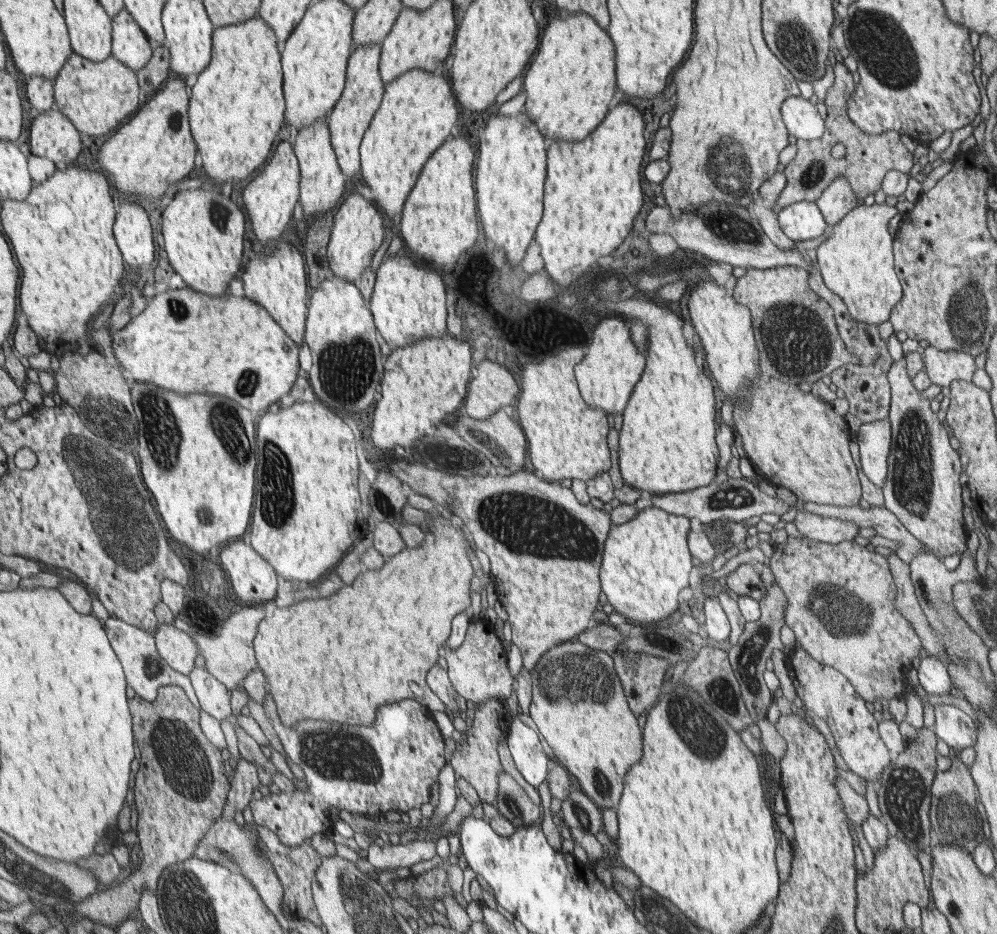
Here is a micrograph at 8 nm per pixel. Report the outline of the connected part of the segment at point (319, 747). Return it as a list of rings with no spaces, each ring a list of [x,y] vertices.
[[[272,692],[266,693],[264,708],[289,759],[302,768],[308,785],[308,791],[297,789],[294,793],[275,789],[270,797],[252,797],[249,803],[255,824],[272,830],[284,846],[298,846],[303,844],[304,840],[312,841],[314,836],[322,836],[323,833],[333,831],[330,808],[368,816],[384,815],[390,810],[396,810],[401,814],[415,808],[420,809],[420,806],[426,804],[430,798],[430,786],[437,781],[441,768],[446,766],[444,740],[440,736],[440,730],[436,728],[436,722],[425,705],[419,701],[406,699],[378,707],[377,719],[370,726],[306,718],[290,728],[281,720],[280,715],[275,713],[277,705]]]

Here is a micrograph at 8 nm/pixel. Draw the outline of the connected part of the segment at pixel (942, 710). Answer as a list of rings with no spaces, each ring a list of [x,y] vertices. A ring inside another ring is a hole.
[[[940,703],[935,705],[935,733],[952,748],[973,747],[977,741],[977,727],[972,718],[960,708]]]

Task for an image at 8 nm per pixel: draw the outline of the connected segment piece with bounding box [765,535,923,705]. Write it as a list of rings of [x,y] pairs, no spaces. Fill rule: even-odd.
[[[788,535],[783,544],[774,545],[773,555],[767,558],[777,584],[786,595],[785,619],[790,632],[795,633],[796,647],[802,647],[814,660],[839,670],[868,703],[902,696],[906,684],[906,670],[912,658],[923,655],[921,638],[910,621],[894,608],[897,588],[887,558],[852,541],[828,544],[796,539]]]

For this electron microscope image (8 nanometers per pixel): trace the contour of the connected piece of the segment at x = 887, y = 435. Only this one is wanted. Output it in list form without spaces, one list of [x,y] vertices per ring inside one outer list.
[[[889,417],[862,423],[856,433],[862,472],[876,486],[883,488],[888,475],[888,455],[891,449],[891,422]]]

